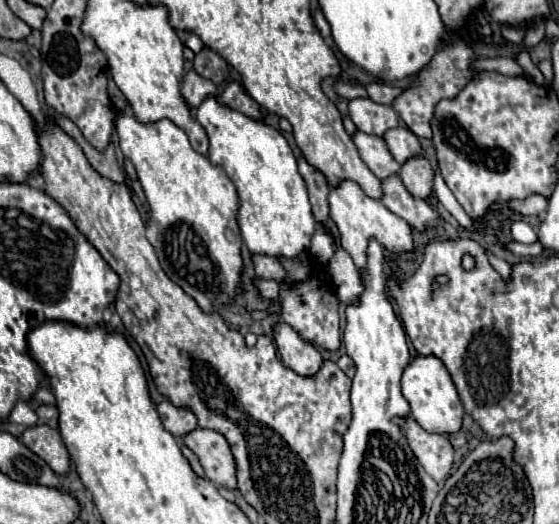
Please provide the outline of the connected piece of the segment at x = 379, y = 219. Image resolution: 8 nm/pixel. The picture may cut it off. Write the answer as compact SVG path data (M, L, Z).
M343 181L337 189L331 189L329 193L329 205L331 205L331 219L339 229L339 241L341 247L353 257L357 269L365 269L365 249L369 247L369 241L373 237L377 237L377 243L391 255L407 255L415 251L415 241L413 241L413 233L407 221L403 221L401 217L397 217L395 213L391 213L381 201L375 201L371 197L367 197L361 187L353 181Z

